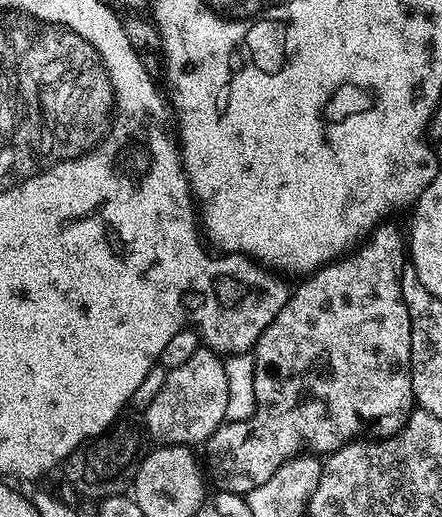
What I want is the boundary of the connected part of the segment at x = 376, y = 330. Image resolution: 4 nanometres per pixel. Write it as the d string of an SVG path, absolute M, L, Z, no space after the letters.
M387 225L376 226L362 244L356 245L354 249L336 258L334 262L328 262L310 276L304 277L307 279L296 290L294 287L290 291L285 308L277 312L275 319L264 328L258 342L254 343L255 410L243 422L227 422L219 426L217 432L213 432L213 436L209 436L205 443L205 449L207 449L205 470L207 474L211 473L216 491L224 490L230 494L245 496L253 492L253 488L265 484L265 480L269 480L269 476L273 476L273 472L277 472L277 468L281 468L281 464L285 464L290 458L298 458L304 452L316 452L318 455L326 456L332 450L339 450L348 442L354 442L364 436L385 438L388 434L396 434L407 423L407 417L411 414L413 407L407 403L407 386L411 383L411 321L409 312L405 308L405 300L401 296L401 272L405 265L405 234L404 231L402 234L397 227Z

